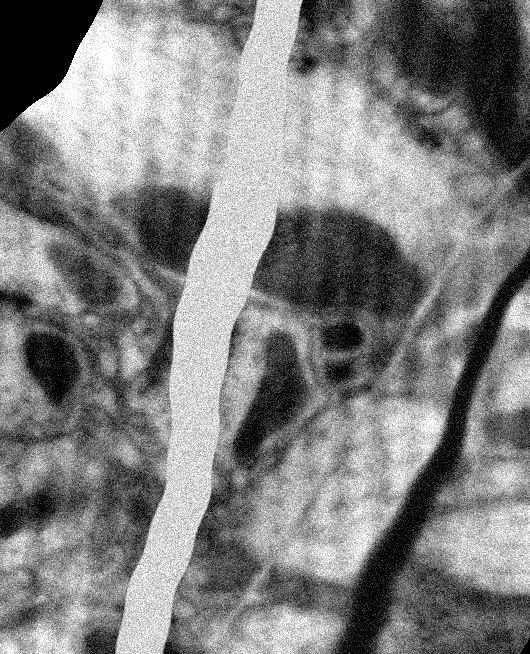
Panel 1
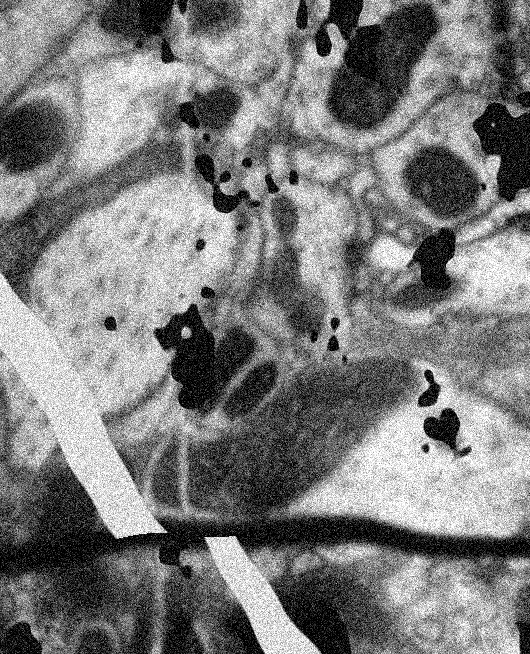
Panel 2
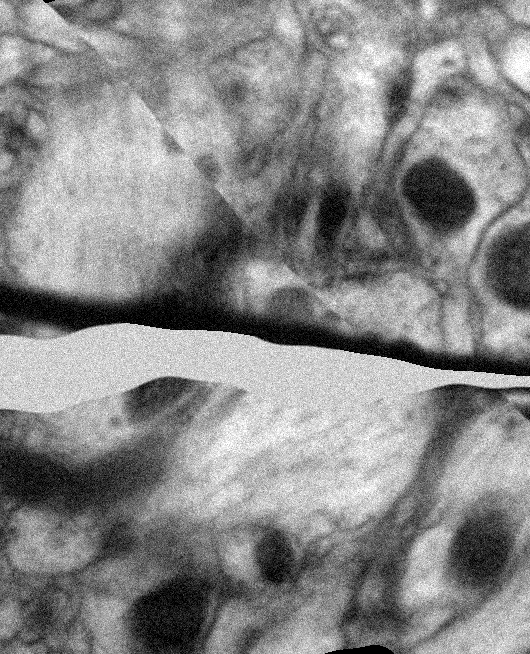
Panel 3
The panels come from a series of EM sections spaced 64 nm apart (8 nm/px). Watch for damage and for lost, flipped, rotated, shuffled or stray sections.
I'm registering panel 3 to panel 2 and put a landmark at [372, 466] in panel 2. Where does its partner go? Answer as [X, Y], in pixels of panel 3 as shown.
[142, 236]

